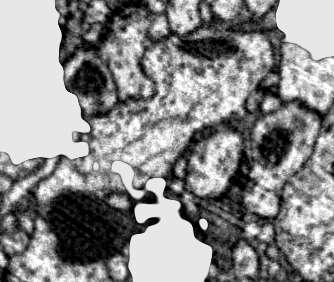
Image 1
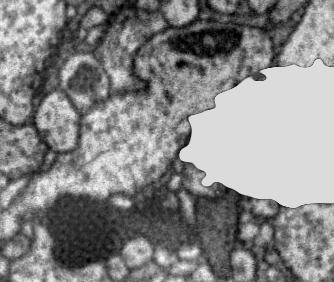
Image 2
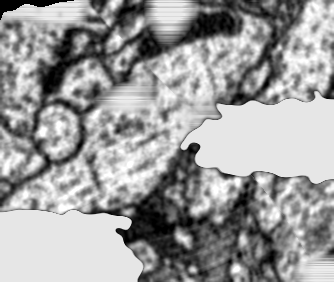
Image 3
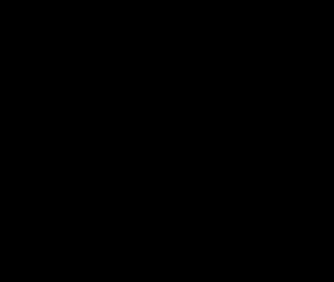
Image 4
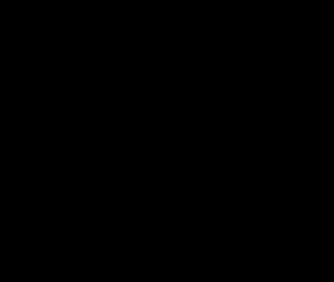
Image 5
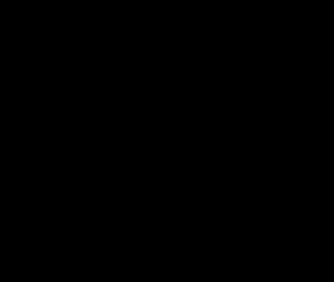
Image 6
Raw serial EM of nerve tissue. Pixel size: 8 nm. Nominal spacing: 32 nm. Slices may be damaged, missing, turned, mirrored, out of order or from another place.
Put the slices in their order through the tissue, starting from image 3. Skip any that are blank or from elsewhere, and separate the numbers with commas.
3, 2, 1

